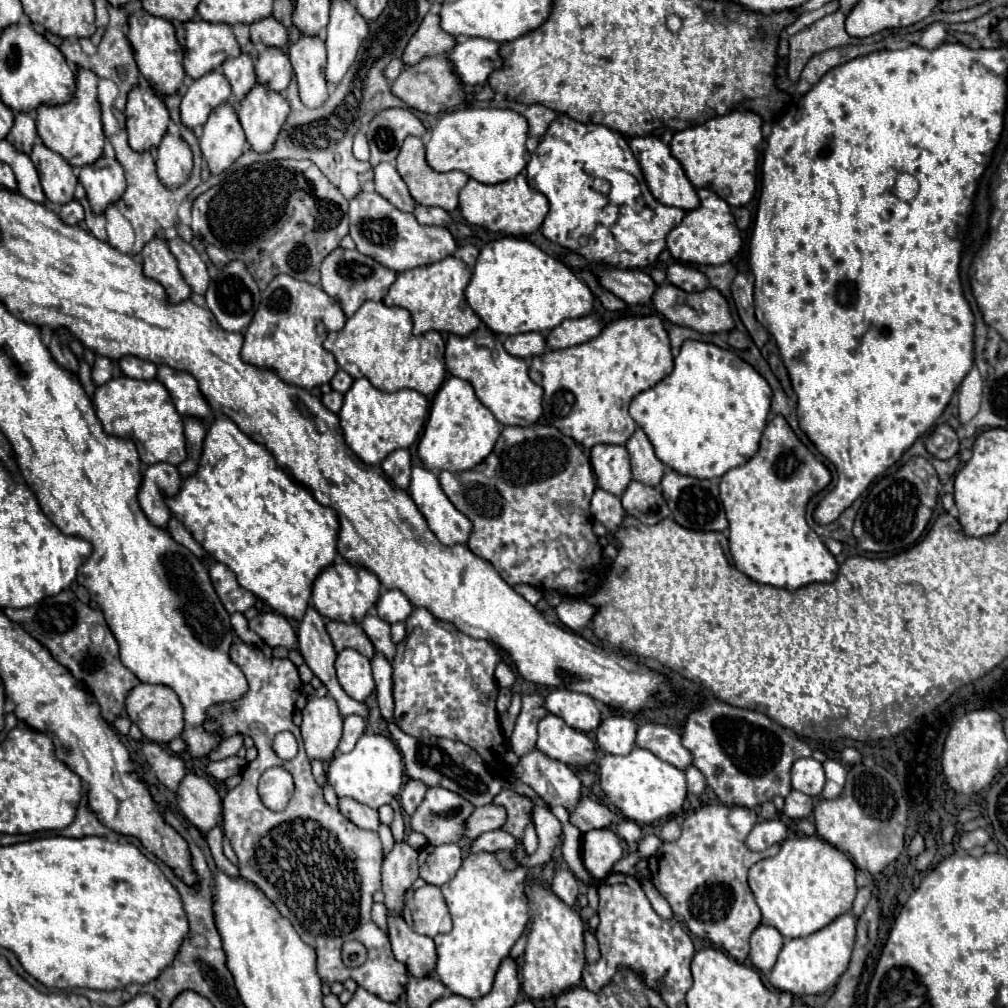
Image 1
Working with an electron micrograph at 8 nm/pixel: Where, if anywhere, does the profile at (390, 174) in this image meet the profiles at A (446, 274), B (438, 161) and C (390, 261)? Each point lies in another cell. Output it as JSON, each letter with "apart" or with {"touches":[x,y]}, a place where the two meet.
{"A":"apart","B":"apart","C":{"touches":[391,203]}}

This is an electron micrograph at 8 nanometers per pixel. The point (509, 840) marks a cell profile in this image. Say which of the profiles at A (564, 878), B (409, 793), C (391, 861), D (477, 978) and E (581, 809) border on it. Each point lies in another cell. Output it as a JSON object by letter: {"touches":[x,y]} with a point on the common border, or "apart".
{"A":"apart","B":"apart","C":"apart","D":{"touches":[483,850]},"E":"apart"}

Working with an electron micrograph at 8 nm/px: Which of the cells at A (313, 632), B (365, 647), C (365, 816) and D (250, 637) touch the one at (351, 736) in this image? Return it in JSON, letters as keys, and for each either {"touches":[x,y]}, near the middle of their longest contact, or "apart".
{"A":{"touches":[355,714]},"B":"apart","C":"apart","D":"apart"}

